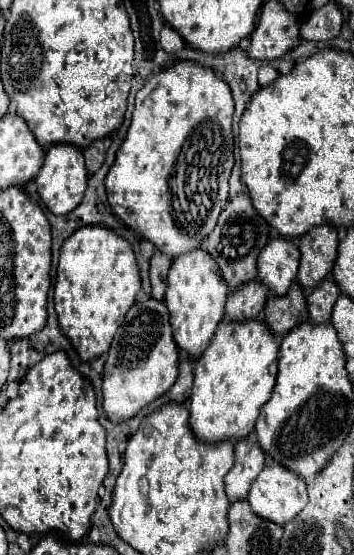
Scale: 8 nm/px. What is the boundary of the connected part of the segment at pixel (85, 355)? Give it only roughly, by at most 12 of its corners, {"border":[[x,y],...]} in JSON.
{"border":[[110,227],[60,247],[54,307],[82,361],[108,351],[142,287]]}

